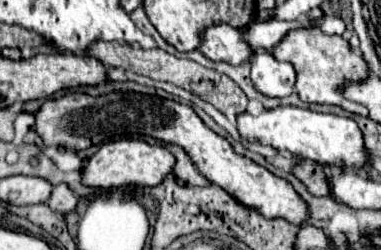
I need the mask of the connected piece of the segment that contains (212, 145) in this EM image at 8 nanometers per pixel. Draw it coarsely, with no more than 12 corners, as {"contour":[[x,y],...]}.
{"contour":[[136,92],[44,102],[46,146],[144,136],[178,144],[202,176],[264,218],[310,206],[236,154],[190,106]]}

